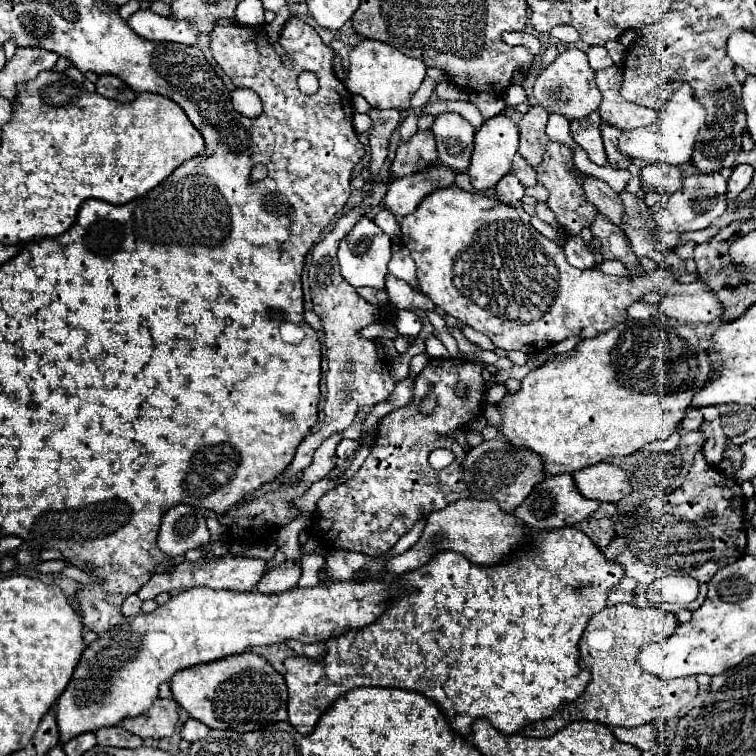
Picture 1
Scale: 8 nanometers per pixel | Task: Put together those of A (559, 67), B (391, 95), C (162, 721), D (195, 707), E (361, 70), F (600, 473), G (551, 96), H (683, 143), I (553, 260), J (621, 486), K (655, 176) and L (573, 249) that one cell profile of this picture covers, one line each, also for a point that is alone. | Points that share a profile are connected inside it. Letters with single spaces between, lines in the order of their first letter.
A G
B E
C
D
F J
H
I
K
L

